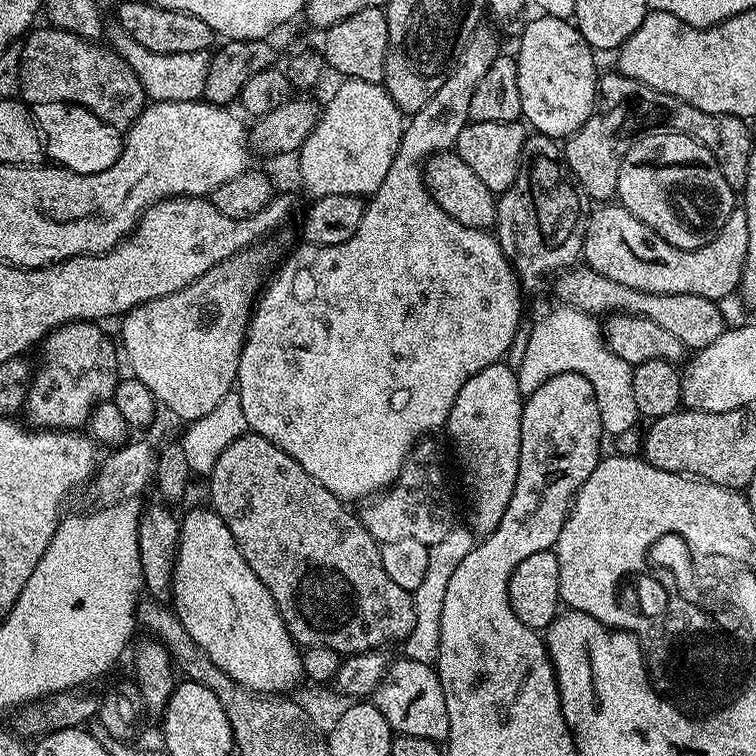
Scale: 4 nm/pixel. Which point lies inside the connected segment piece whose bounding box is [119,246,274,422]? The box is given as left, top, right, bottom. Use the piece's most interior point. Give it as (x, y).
(185, 347)

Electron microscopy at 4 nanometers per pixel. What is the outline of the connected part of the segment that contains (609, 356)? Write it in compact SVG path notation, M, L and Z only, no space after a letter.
M556 306L553 312L546 313L537 324L533 323L530 338L526 342L526 354L522 354L522 362L515 365L515 370L518 386L524 394L538 390L542 382L558 374L582 374L582 378L586 378L590 386L594 386L598 414L609 437L613 438L630 428L636 428L636 420L641 419L638 405L634 402L633 365L618 358L618 354L608 348L601 321L588 312Z

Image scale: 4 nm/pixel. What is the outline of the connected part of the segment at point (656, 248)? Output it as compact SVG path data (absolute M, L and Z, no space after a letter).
M600 206L588 217L582 260L598 274L606 274L622 286L646 290L654 294L698 294L717 301L731 296L734 285L744 269L744 255L748 245L746 214L737 206L726 218L722 230L706 246L682 250L670 246L650 226L643 224L634 214L619 206Z

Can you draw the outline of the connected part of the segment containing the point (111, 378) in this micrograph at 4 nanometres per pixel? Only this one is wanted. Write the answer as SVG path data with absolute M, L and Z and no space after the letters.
M74 320L44 337L39 349L40 364L38 360L32 384L28 387L28 400L22 409L33 429L83 429L92 416L93 408L112 399L122 371L116 365L117 345L115 348L111 338L100 328L103 327L91 320Z

